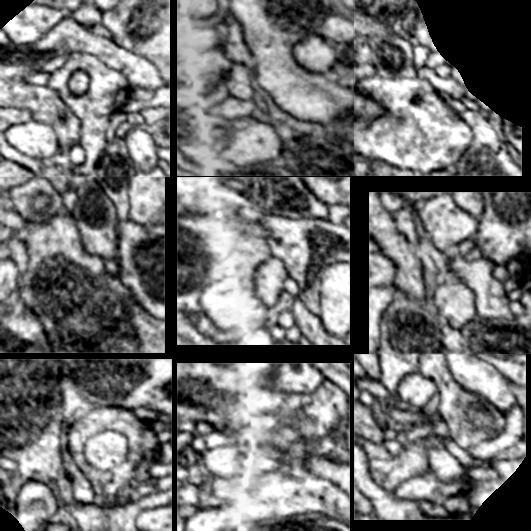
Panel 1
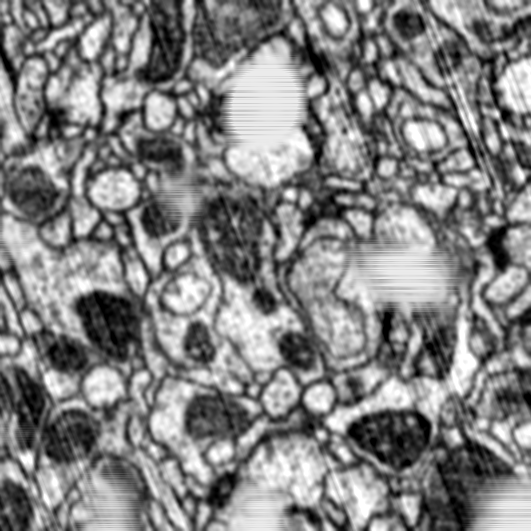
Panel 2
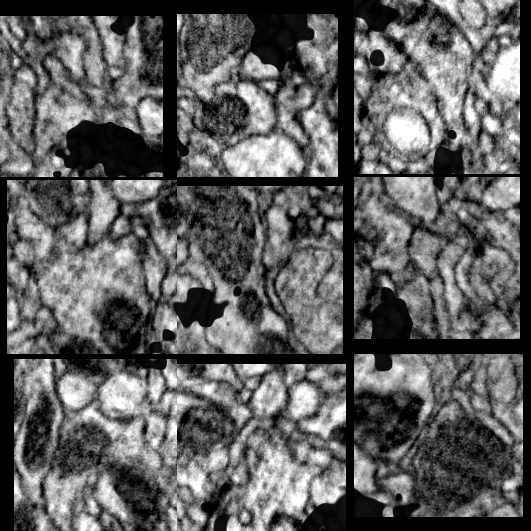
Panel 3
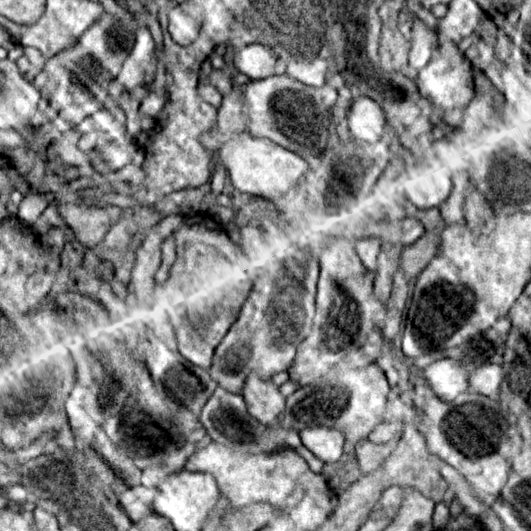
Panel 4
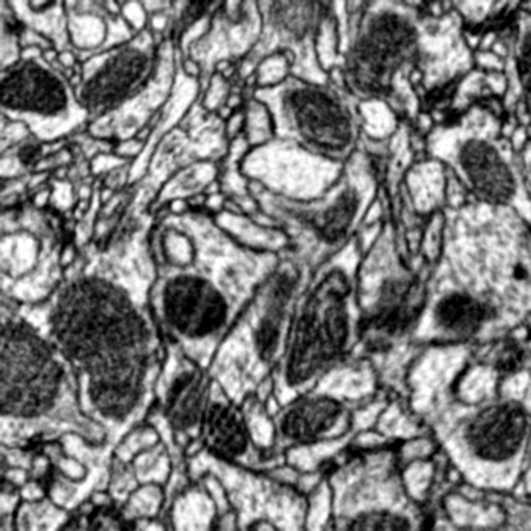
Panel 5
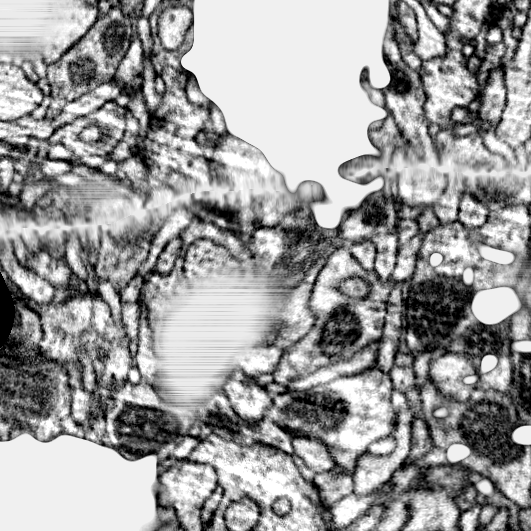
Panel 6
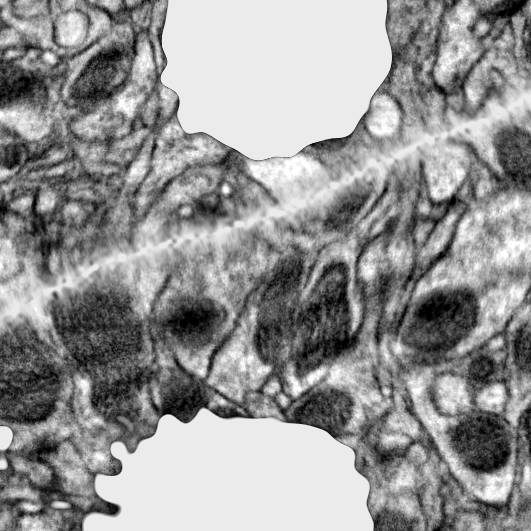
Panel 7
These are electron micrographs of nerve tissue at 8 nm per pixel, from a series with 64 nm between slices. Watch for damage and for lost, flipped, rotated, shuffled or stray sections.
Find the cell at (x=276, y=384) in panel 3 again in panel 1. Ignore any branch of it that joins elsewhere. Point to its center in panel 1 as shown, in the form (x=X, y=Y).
(x=140, y=144)

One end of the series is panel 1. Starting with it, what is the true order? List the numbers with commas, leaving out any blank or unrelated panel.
1, 5, 7, 4, 6, 2, 3

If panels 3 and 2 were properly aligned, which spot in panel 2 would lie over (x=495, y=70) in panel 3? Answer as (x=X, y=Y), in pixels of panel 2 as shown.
(x=506, y=83)

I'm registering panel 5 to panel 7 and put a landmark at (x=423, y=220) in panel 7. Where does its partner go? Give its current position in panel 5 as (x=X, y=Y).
(x=412, y=228)

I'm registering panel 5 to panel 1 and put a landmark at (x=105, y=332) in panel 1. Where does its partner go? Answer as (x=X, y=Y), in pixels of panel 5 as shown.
(x=112, y=325)

